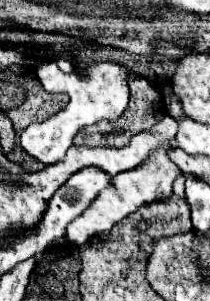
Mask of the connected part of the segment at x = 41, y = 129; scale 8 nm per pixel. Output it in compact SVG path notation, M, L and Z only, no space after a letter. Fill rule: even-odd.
M43 62L37 68L37 76L41 76L41 84L47 92L69 92L69 104L57 114L49 116L45 122L31 124L21 132L23 150L39 160L45 166L57 164L65 158L65 152L73 144L73 136L87 124L97 124L99 120L115 122L129 102L129 74L123 66L111 62L99 62L89 68L89 74L65 74L57 68L55 62Z

